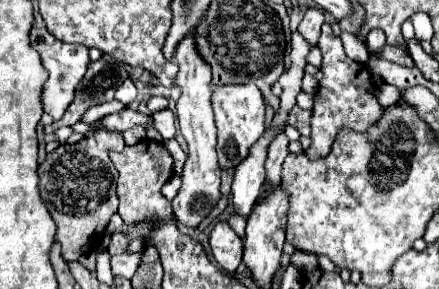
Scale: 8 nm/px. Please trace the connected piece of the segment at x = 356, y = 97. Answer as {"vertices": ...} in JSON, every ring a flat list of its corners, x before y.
{"vertices":[[324,24,324,32,320,34,318,48,322,50,324,62,320,66,324,78,320,80,320,88,314,98,312,108,312,134,310,134,310,148,306,150,306,156,316,160,330,152,330,146,336,138,336,130,340,128,352,128,358,132,366,132,384,112,384,108,378,104,378,100,372,94,372,82,370,72,366,66,350,60,344,50,338,36,332,34,330,24]]}

